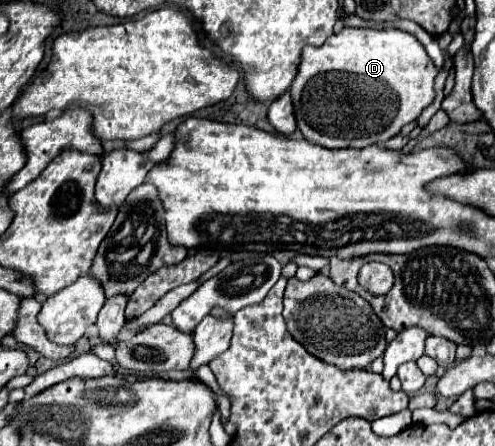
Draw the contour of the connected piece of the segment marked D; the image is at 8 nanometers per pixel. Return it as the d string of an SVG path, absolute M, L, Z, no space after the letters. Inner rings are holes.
M342 27L342 29L340 29L340 31L338 31L338 33L334 33L334 35L332 35L332 37L330 37L330 39L326 39L326 43L324 43L324 45L322 45L322 47L306 47L306 49L304 49L304 51L302 51L302 61L300 61L300 67L298 67L298 75L296 75L296 79L294 79L294 83L292 83L292 89L290 89L290 91L292 91L292 101L294 101L294 107L296 107L296 117L298 117L298 119L296 119L296 121L298 121L298 127L300 127L300 131L302 131L302 135L304 135L304 137L306 137L306 139L308 139L308 141L310 141L310 143L316 143L316 145L322 145L322 147L328 147L328 149L342 149L342 147L368 147L368 145L384 145L384 143L386 143L386 141L388 141L388 139L392 139L392 137L396 137L396 135L398 135L398 133L400 133L400 129L402 129L402 127L404 127L404 125L408 125L408 123L410 123L410 121L414 121L414 119L418 119L418 117L420 117L420 113L422 113L422 111L424 111L424 109L426 109L426 107L428 107L428 105L430 105L430 103L432 103L432 101L434 101L434 95L436 95L436 93L434 93L434 79L436 79L436 75L438 75L438 69L436 69L436 67L434 67L434 63L432 63L432 59L430 59L430 57L428 57L428 53L426 53L426 49L424 49L424 47L422 47L422 43L420 43L420 41L418 41L418 39L416 39L416 37L414 37L414 35L410 35L410 33L406 33L406 31L400 31L400 29L394 29L394 27L390 27L390 29L354 29L354 27ZM312 95L314 95L314 101L316 101L316 99L318 99L318 95L320 95L320 97L322 97L322 101L324 101L324 103L326 103L326 105L328 105L328 107L324 107L324 105L322 105L322 103L318 103L318 105L314 105L314 107L312 107ZM320 109L322 109L322 111L326 111L326 113L328 113L328 115L318 115L318 117L328 117L328 119L326 119L326 121L310 121L310 119L312 119L312 117L314 117L314 115L316 115L316 111L320 111Z

